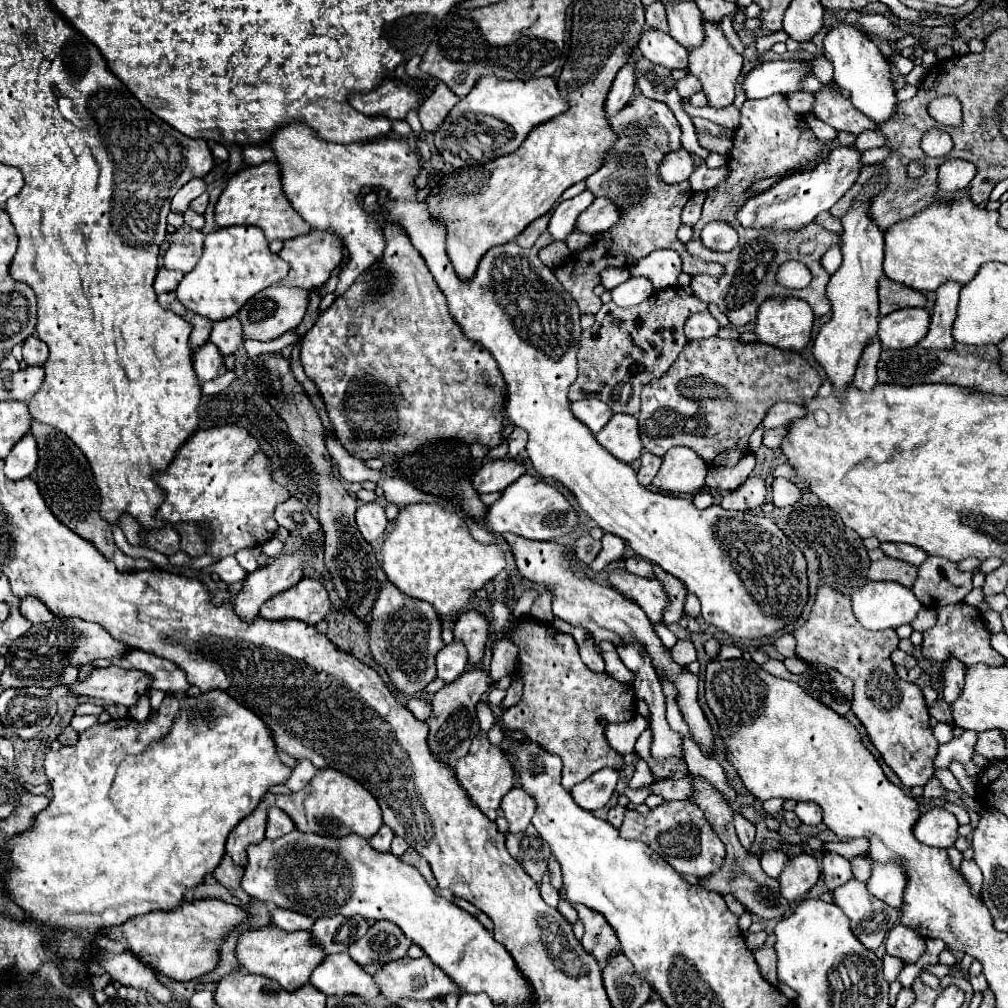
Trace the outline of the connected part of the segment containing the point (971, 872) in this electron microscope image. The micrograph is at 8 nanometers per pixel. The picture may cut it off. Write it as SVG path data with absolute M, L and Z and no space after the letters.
M962 860L960 874L962 874L962 876L964 876L964 880L968 882L968 886L972 888L974 896L978 896L978 898L980 898L980 888L982 888L982 872L978 870L976 862L974 862L974 860Z

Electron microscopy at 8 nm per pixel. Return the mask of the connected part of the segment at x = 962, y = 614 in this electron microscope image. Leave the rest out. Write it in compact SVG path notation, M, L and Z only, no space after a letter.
M964 602L958 604L948 604L948 606L938 606L936 608L936 624L924 632L924 642L922 642L922 656L936 666L946 664L950 658L962 660L966 668L974 664L986 664L986 666L1002 666L1006 660L994 652L990 646L990 632L982 620L982 614L978 608L968 606Z

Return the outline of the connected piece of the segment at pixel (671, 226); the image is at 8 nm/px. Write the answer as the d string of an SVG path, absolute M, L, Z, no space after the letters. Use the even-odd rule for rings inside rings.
M630 100L626 108L610 118L610 128L618 138L608 148L600 170L586 178L586 186L596 198L606 198L620 210L620 222L596 236L588 248L572 254L562 266L554 268L554 276L574 296L582 314L596 314L602 306L602 300L594 296L594 288L602 284L602 270L610 266L630 268L654 250L668 248L686 256L676 230L680 228L682 208L690 200L690 186L670 186L658 180L658 164L666 152L682 148L678 120L664 102Z

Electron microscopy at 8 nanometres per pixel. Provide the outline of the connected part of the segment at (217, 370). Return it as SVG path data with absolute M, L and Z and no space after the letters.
M208 342L204 348L198 348L194 352L194 370L196 370L196 376L200 382L214 380L226 372L222 354L218 352L218 348L214 344Z

